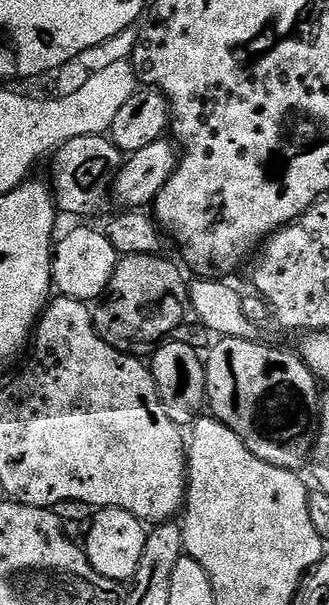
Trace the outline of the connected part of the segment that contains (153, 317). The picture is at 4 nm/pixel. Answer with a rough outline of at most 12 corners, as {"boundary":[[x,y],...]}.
{"boundary":[[163,254],[125,255],[98,310],[113,345],[161,342],[189,280]]}

